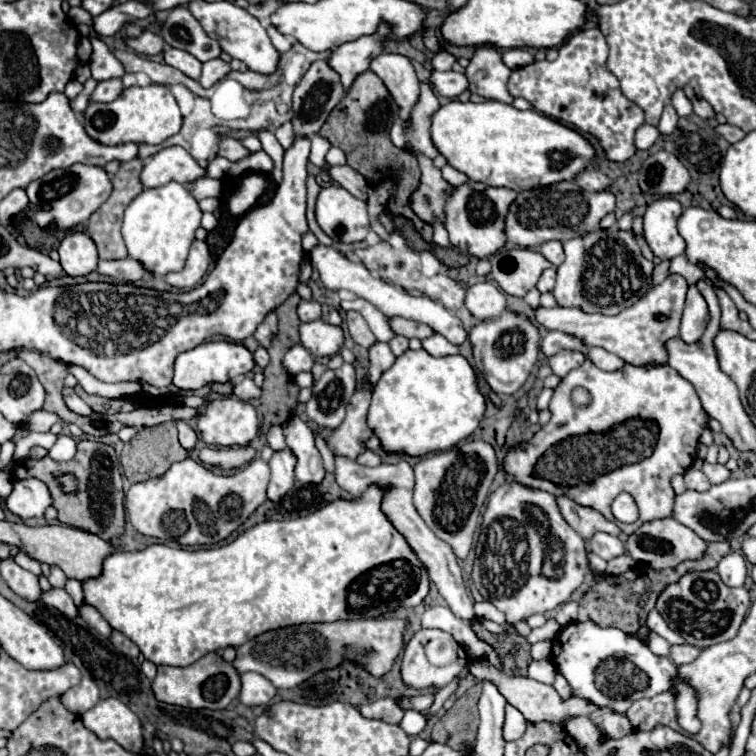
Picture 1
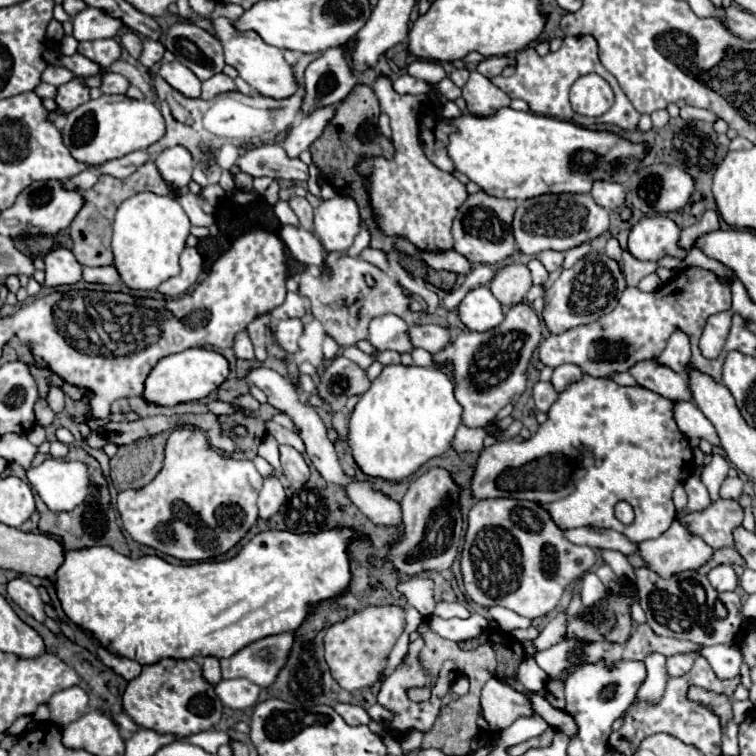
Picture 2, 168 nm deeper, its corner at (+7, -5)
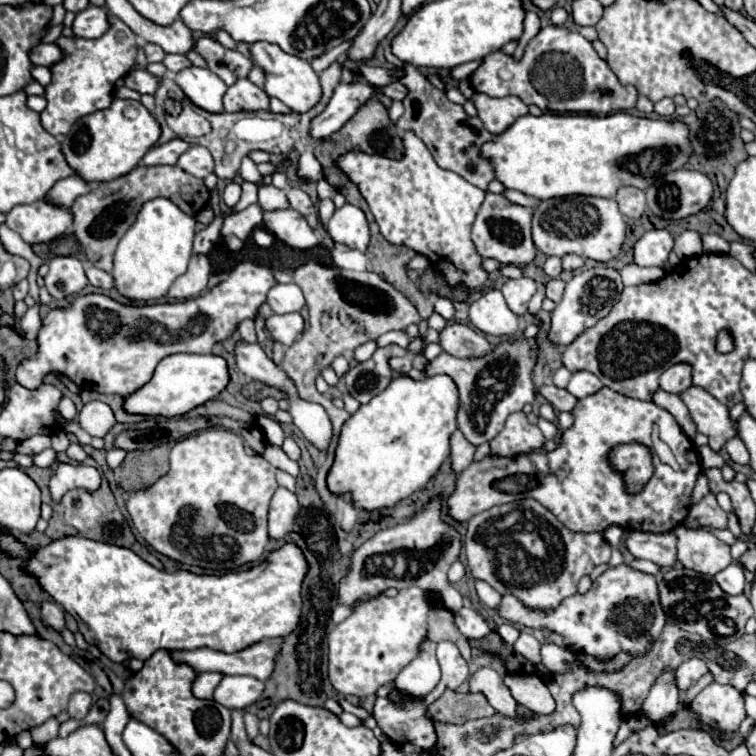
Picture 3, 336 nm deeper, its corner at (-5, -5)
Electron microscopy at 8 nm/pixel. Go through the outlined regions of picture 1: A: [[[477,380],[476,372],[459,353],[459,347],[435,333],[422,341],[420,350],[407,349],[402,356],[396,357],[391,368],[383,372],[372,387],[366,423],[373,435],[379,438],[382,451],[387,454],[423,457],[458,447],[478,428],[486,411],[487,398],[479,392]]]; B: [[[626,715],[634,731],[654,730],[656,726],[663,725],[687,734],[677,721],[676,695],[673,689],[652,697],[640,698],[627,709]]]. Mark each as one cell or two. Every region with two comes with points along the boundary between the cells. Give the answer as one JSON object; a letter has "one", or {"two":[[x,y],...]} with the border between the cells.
{"A":{"two":[[422,346],[427,352],[435,356],[458,353]]},"B":"one"}

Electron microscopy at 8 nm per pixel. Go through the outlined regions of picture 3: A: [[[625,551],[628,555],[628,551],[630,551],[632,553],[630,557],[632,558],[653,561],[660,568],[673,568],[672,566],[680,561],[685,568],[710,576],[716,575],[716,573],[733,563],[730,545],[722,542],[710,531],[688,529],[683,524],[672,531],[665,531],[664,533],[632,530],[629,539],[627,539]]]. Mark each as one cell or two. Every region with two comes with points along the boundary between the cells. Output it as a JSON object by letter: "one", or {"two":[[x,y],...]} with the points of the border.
{"A":{"two":[[672,530],[676,535],[676,557],[678,560]]}}

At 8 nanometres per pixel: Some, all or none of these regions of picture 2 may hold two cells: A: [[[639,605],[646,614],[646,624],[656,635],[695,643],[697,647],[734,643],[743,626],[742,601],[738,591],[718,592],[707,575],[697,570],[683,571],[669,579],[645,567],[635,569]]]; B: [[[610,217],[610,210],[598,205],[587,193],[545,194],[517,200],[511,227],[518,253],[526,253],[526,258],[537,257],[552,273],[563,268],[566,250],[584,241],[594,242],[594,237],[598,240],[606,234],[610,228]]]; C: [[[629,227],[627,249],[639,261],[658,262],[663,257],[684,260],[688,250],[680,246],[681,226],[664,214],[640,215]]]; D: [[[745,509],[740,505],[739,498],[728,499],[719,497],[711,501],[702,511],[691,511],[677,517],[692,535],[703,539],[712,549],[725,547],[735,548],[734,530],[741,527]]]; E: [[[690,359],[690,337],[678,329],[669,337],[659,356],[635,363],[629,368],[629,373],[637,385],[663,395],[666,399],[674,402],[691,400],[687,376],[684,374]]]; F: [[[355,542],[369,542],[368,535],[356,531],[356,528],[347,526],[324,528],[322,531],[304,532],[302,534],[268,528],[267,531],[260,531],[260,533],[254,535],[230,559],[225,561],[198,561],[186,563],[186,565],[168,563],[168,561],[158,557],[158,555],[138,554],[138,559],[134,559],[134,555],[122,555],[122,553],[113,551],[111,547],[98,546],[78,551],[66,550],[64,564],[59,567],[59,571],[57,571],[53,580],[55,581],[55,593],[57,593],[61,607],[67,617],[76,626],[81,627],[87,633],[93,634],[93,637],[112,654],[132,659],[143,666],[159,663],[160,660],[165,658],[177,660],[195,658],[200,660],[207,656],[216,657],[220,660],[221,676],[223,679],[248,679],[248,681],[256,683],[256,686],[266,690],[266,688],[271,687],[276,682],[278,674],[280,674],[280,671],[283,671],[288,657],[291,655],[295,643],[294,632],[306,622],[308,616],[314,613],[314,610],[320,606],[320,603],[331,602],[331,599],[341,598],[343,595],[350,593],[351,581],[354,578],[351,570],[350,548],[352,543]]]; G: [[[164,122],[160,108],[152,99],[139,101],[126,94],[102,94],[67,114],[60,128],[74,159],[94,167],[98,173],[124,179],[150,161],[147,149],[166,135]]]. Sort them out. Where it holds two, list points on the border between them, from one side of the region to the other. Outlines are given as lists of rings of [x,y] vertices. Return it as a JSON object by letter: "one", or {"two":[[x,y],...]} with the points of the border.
{"A":"one","B":{"two":[[564,252],[547,249],[541,250],[535,256]]},"C":"one","D":"one","E":{"two":[[659,356],[658,359],[662,363],[670,366],[677,372],[681,371],[683,373]]},"F":{"two":[[293,632],[280,632],[258,638],[243,646],[234,654],[220,660]]},"G":{"two":[[146,150],[132,150],[119,157],[104,160],[93,166]]}}

